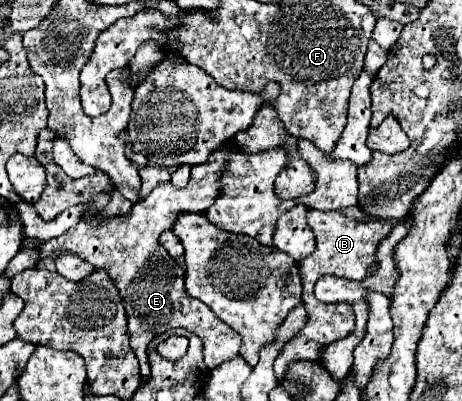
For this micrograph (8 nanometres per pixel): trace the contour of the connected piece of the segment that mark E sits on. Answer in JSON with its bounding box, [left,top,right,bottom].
[40,148,240,382]

